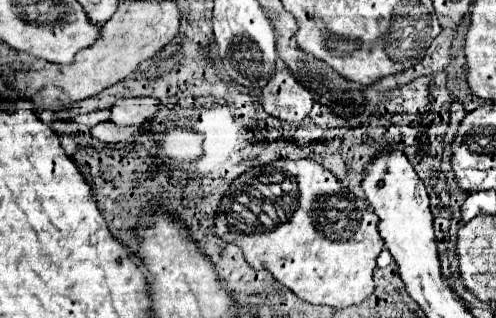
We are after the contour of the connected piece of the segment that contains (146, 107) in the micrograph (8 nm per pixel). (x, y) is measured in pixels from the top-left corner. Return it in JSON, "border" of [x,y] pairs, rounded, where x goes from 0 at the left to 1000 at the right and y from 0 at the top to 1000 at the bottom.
{"border":[[[246,308],[226,333],[222,377],[238,396],[282,396],[294,377],[310,371],[319,327],[302,308]]]}

